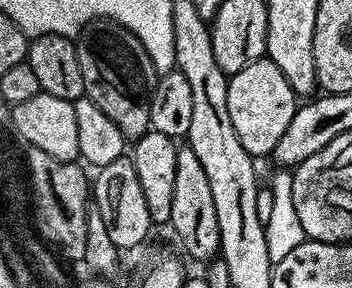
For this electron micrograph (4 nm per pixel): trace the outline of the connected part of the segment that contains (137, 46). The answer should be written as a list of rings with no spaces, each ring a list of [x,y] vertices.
[[[90,21],[76,38],[79,67],[83,71],[85,96],[89,97],[119,127],[127,139],[142,137],[151,129],[151,99],[158,72],[143,43],[117,21]]]

